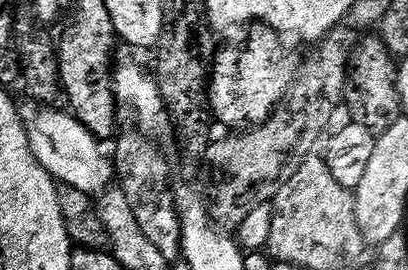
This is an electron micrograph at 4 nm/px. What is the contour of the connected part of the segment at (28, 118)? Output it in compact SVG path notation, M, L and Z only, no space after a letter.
M33 101L21 104L22 124L26 127L28 141L38 164L59 184L68 186L79 195L98 197L111 186L116 172L111 160L102 156L99 142L86 127L80 125L69 110L57 111L57 106Z

